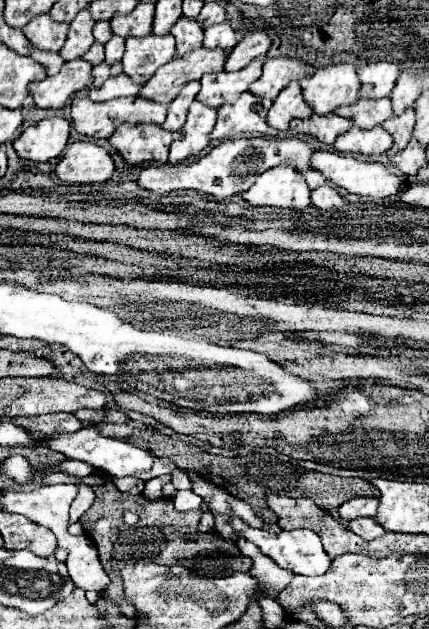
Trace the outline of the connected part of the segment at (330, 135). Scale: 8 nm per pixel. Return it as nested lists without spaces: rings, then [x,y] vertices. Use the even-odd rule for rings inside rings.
[[[336,113],[330,115],[310,115],[310,119],[294,119],[290,131],[300,135],[316,135],[322,143],[332,145],[340,133],[346,133],[352,127],[350,119],[342,119]]]

